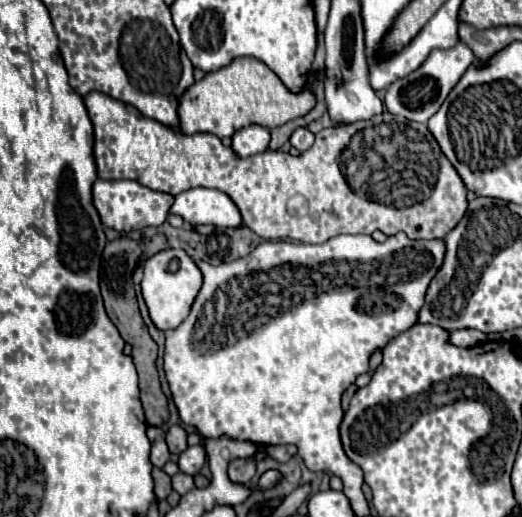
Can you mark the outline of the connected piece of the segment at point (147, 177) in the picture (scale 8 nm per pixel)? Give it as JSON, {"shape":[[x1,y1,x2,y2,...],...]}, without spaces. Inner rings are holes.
{"shape":[[91,91,83,97,83,103,95,127,95,161,101,179,133,179,149,189,163,191,169,195,177,195,193,187,219,189,233,199,233,203,241,211,243,223,263,239,293,239,301,243,325,243,329,237,341,233,371,235,375,229,387,235,405,231,407,237,411,239,441,239,461,221,461,217,467,211,467,199,465,199,467,189,459,173,447,161,447,157,441,155,441,149,435,137,429,133,427,125,419,125,403,117,395,117,391,113,377,115,369,121,359,121,347,127,335,125,323,129,317,133,313,147,301,153,299,157,293,157,283,151,265,151,259,155,239,159,235,157,231,147,225,147,221,139,211,133,183,135,167,125,161,125,159,121,151,121,149,117,143,117,133,105,115,101,105,93],[173,151,179,151,179,157,171,157],[339,165,349,184,343,181,343,173,339,173],[297,195,305,199,307,211,289,213,287,205]]}

